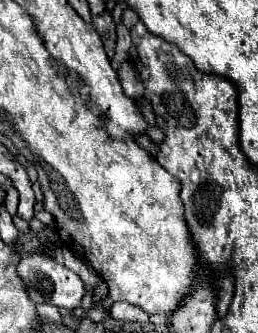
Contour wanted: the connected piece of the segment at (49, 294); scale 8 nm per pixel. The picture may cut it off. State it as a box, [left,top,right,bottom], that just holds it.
[17,252,85,308]

